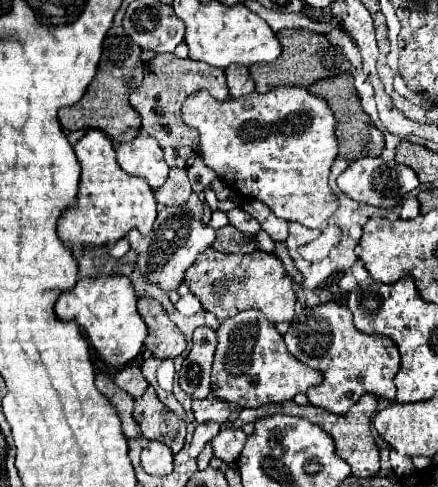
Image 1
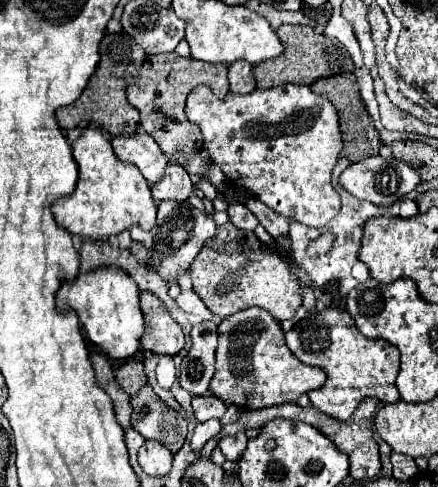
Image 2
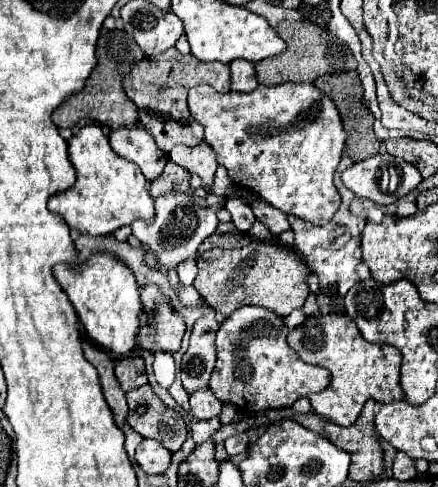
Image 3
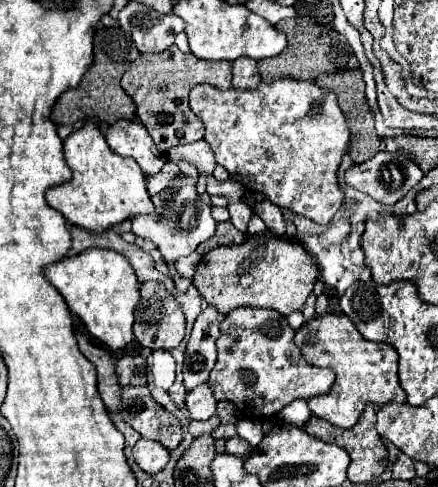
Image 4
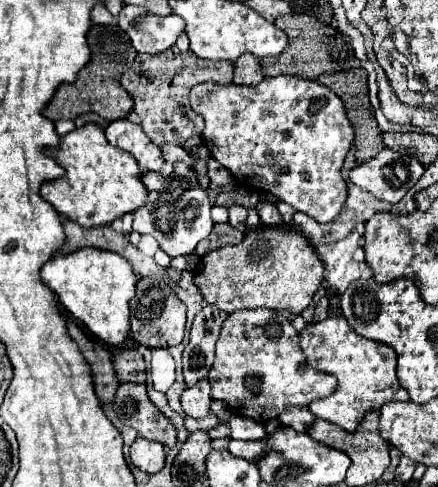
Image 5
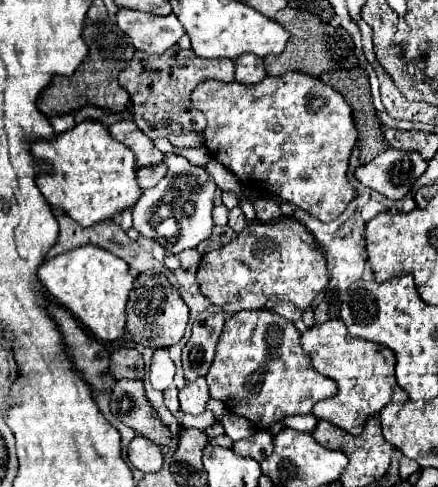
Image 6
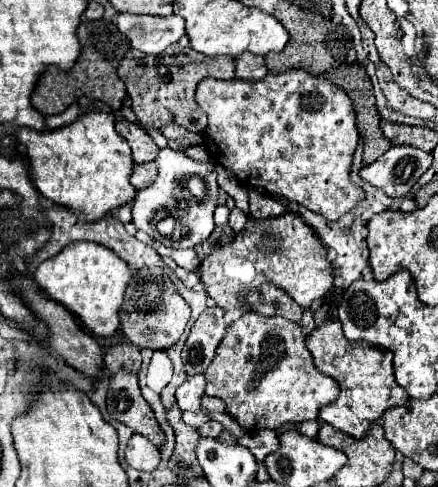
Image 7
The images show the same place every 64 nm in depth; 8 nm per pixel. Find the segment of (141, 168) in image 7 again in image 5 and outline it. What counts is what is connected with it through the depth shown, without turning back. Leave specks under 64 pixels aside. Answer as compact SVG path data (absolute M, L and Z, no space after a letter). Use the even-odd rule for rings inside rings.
M164 164L164 168L162 168L162 172L150 172L150 174L144 174L142 176L142 182L144 182L144 186L148 188L148 190L160 190L160 186L164 184L164 180L170 176L174 172L174 168L172 168L172 164Z

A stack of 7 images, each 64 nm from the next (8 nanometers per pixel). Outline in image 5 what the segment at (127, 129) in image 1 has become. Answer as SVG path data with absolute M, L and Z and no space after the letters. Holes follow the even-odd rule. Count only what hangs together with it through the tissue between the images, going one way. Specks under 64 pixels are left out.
M92 26L88 34L88 44L92 50L92 60L80 70L74 84L64 84L56 90L52 102L46 106L44 116L50 120L76 120L80 114L96 112L106 120L126 118L134 108L134 100L120 86L120 76L130 68L136 58L136 50L130 44L130 38L118 26Z

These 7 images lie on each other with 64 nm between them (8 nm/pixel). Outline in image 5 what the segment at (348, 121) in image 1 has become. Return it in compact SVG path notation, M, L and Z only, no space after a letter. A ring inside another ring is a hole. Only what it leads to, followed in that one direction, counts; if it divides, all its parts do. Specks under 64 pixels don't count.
M356 68L356 70L350 70L350 72L328 72L328 74L322 74L318 78L320 84L324 84L326 88L330 88L332 92L336 92L344 106L346 106L346 114L348 114L348 120L354 128L354 148L356 148L356 162L368 162L372 160L382 148L384 148L384 142L382 142L382 134L378 132L378 124L376 124L376 118L374 118L374 112L372 112L372 106L370 106L370 100L368 100L368 80L366 80L366 70L364 68Z

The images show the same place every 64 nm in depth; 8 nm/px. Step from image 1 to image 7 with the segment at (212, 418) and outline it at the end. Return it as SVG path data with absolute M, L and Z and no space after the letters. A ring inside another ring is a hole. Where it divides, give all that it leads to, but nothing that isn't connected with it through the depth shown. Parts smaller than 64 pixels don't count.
M196 374L192 378L186 378L186 382L176 390L176 400L178 400L178 408L190 410L190 412L200 412L202 410L202 396L204 396L204 386L206 380L202 374Z

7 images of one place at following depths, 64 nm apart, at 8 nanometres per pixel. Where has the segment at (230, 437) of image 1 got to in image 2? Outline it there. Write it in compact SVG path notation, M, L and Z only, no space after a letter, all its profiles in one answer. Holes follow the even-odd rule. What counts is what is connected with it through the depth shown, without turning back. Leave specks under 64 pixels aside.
M238 432L238 434L234 434L234 436L222 436L222 438L218 440L218 448L222 450L222 454L224 454L226 460L236 462L236 460L242 456L242 452L244 452L246 442L248 442L246 434L244 434L244 432Z

